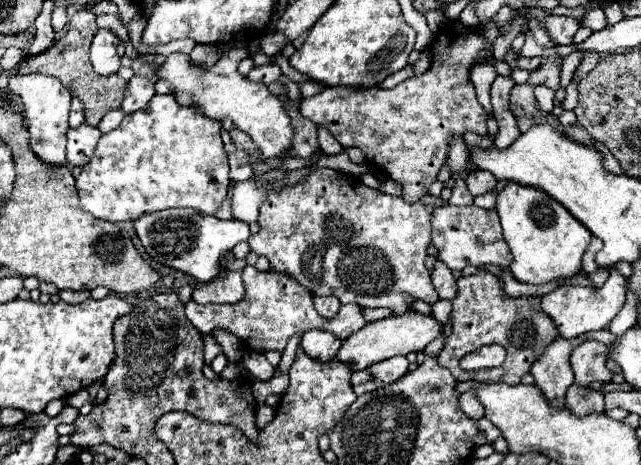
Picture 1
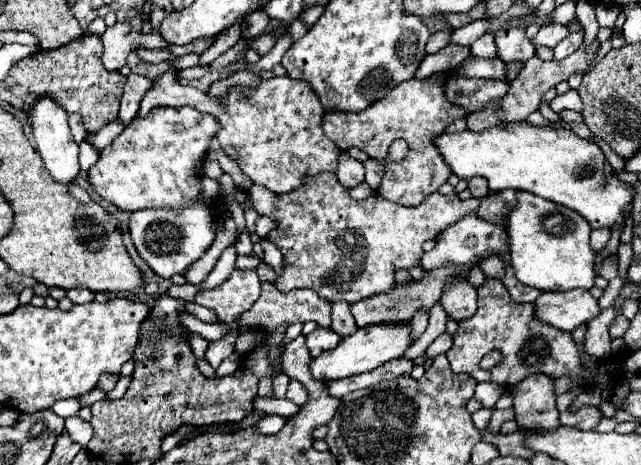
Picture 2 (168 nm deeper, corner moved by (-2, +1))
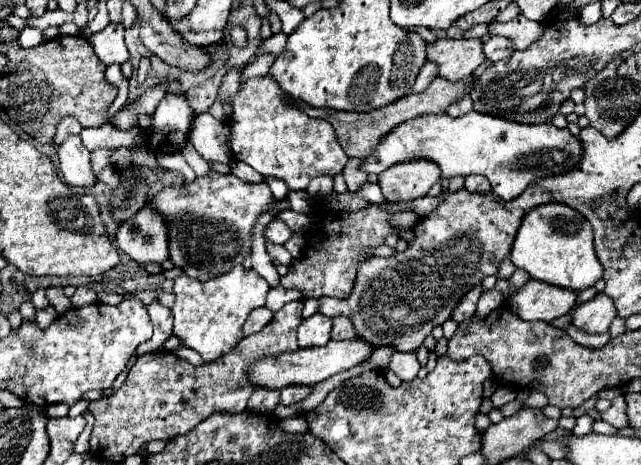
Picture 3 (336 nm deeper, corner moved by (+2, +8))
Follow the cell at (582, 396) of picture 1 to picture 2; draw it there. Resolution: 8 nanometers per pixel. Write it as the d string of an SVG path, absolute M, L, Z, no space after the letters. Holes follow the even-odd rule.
M584 407L576 413L568 411L568 413L560 413L560 423L566 427L574 427L580 431L590 431L598 425L598 421L602 419L602 413L598 407Z

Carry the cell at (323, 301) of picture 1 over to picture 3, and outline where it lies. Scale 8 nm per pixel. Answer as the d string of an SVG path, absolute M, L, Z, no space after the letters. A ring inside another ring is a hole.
M334 316L332 318L332 338L336 340L346 340L346 338L356 338L354 324L346 316Z

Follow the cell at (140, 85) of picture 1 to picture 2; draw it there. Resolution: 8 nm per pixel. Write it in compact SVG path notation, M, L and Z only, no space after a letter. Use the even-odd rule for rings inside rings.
M168 73L154 79L154 87L144 95L140 113L148 115L154 107L182 107L190 105L214 115L220 123L218 141L228 157L252 179L254 185L262 185L274 193L290 193L304 183L308 175L322 171L336 171L338 155L342 149L332 143L322 131L324 109L314 91L296 79L274 77L260 81L256 87L236 85L228 91L228 97L220 101L194 87L184 87L176 81L176 73Z

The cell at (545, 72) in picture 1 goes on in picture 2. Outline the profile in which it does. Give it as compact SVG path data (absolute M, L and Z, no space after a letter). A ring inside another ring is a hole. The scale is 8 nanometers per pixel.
M594 39L590 45L586 47L580 47L576 49L570 57L562 59L562 61L542 61L540 57L532 57L528 61L522 63L522 69L520 73L516 75L516 79L510 83L508 87L508 93L500 99L500 101L494 101L490 103L488 107L484 107L482 111L474 111L470 117L468 117L468 129L470 131L482 131L482 129L488 129L488 127L494 127L494 123L498 121L512 121L512 119L526 119L530 113L538 111L540 109L540 103L544 101L544 95L548 89L556 87L558 83L562 81L568 81L570 75L574 73L588 73L594 57L598 55L598 47L600 43Z

